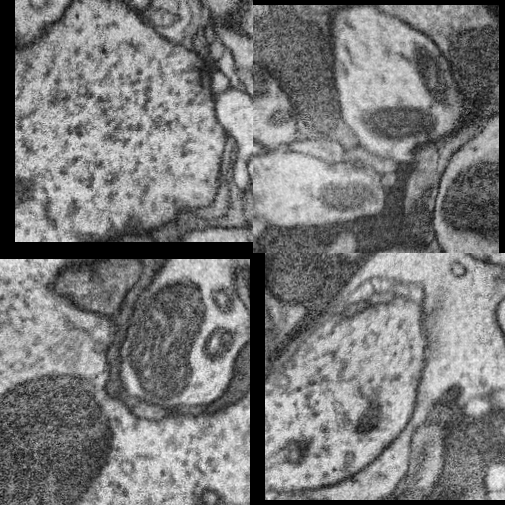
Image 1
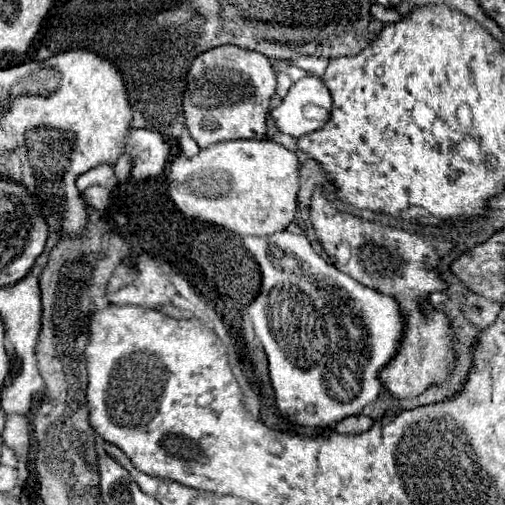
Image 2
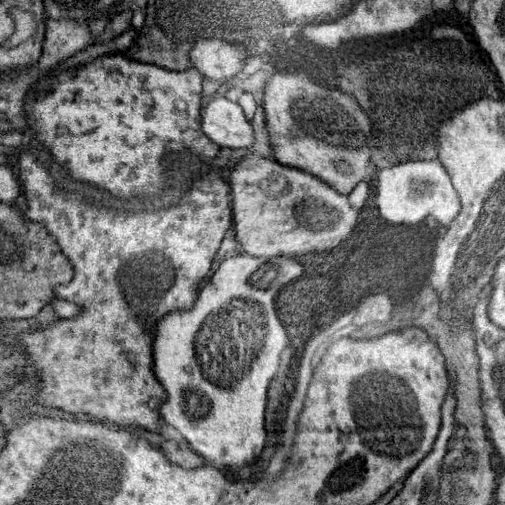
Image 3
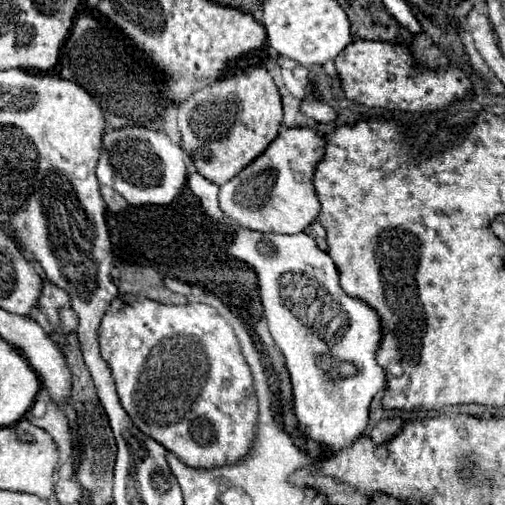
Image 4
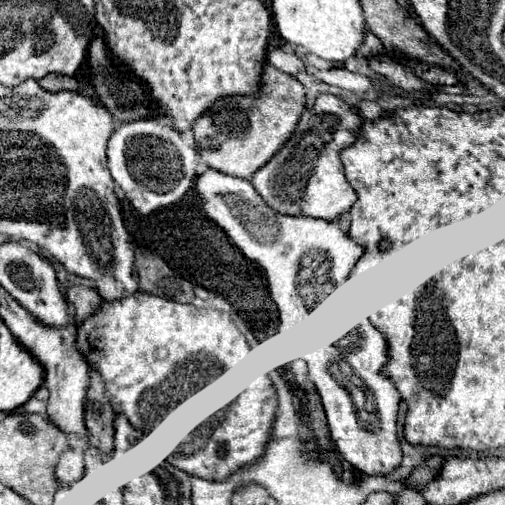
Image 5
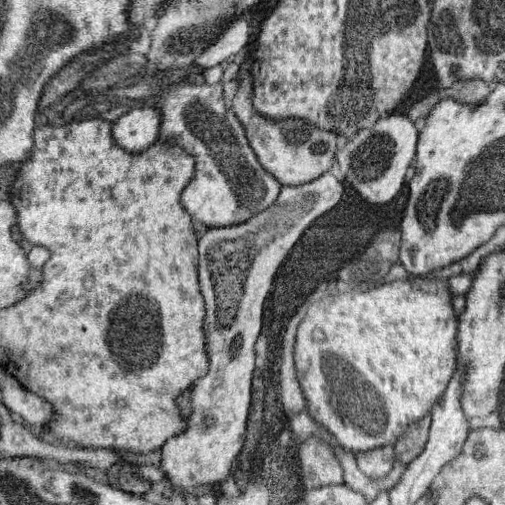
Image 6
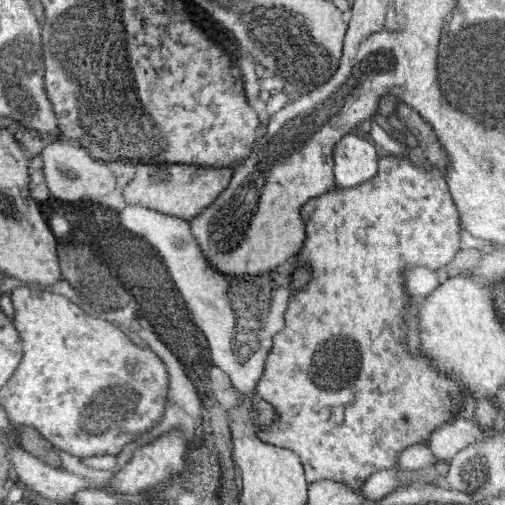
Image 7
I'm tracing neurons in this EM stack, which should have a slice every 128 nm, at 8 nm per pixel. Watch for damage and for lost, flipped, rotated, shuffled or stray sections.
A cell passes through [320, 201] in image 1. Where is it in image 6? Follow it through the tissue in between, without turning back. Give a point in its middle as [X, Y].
[229, 184]

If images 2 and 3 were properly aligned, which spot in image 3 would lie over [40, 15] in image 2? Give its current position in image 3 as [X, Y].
[504, 50]

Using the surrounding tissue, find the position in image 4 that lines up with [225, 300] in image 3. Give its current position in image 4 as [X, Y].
[313, 276]

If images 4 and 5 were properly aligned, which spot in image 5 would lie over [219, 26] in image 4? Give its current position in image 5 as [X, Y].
[229, 17]

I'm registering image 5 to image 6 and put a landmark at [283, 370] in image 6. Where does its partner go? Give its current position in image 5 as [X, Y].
[282, 395]

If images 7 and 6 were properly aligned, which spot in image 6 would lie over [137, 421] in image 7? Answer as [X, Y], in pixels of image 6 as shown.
[329, 404]

